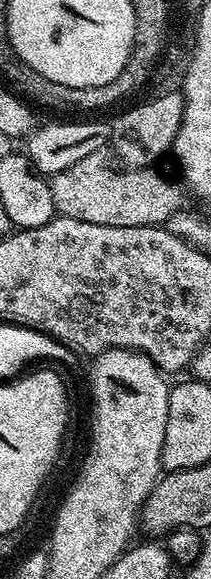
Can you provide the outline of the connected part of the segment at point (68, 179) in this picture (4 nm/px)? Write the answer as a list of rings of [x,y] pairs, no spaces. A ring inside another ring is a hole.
[[[109,148],[91,152],[91,156],[85,156],[78,163],[71,164],[71,168],[63,168],[63,172],[48,179],[53,209],[60,217],[83,220],[87,224],[111,224],[111,228],[164,226],[167,219],[175,216],[186,205],[186,191],[182,183],[177,182],[164,178],[157,168],[130,168],[122,164]]]

